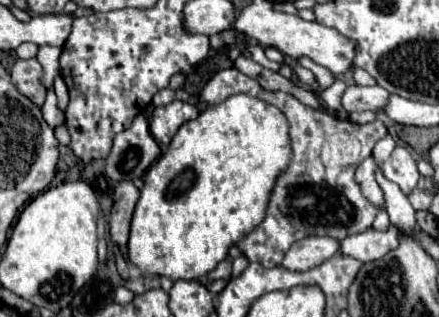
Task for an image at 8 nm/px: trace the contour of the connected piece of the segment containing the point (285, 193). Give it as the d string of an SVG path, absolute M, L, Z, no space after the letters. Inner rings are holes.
M236 67L218 71L200 91L200 103L216 105L216 103L226 101L230 95L238 95L238 93L258 97L258 99L278 107L288 119L290 141L292 141L292 159L290 159L286 171L276 179L264 221L238 243L238 249L250 261L260 261L262 265L272 267L274 263L280 265L280 261L282 261L284 253L290 249L290 245L302 237L306 237L306 233L308 235L330 235L330 237L342 241L344 237L370 229L370 225L378 213L378 207L374 207L374 205L370 205L370 201L366 201L358 183L354 181L354 171L366 157L372 155L374 145L382 137L386 137L386 133L388 133L386 125L380 119L366 123L366 125L356 125L348 119L342 121L334 115L328 115L326 111L312 109L312 107L300 103L290 93L262 89L256 79L240 73ZM320 153L328 153L328 161L324 161L320 157Z

